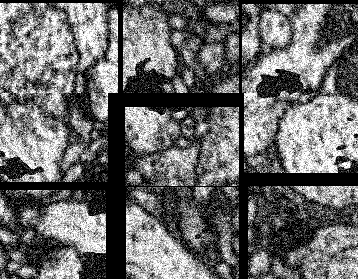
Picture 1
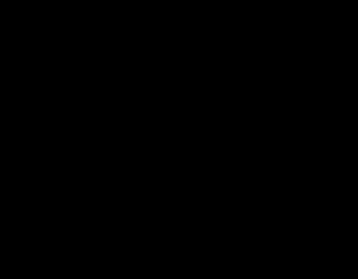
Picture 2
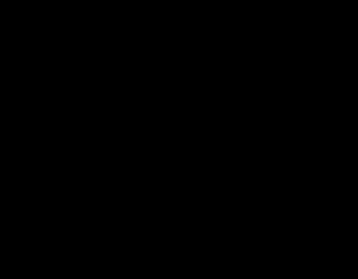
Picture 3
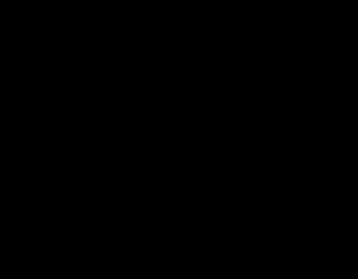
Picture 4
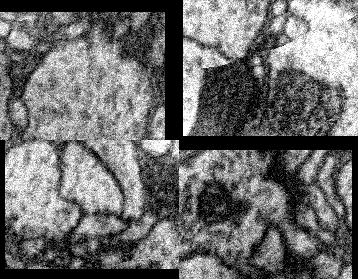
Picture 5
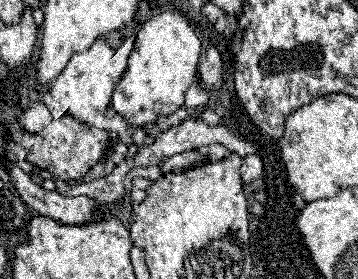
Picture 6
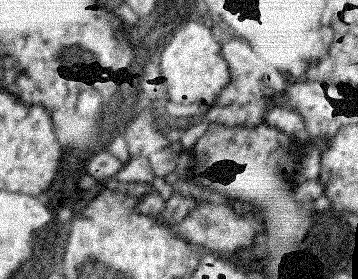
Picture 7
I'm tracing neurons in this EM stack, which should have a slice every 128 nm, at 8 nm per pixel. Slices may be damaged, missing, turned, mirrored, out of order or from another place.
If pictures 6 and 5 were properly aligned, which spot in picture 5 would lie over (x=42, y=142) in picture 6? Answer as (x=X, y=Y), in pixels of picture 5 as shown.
(x=155, y=252)

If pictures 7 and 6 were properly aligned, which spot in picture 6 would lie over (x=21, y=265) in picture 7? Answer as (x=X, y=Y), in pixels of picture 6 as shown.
(x=290, y=260)

